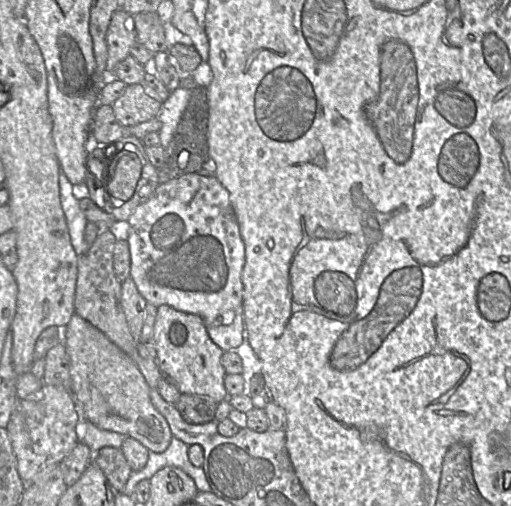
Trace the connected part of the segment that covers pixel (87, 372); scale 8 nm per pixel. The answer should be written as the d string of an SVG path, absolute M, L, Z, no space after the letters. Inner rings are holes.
M77 314L64 328L63 340L70 361L71 392L82 419L100 429L134 438L151 452L164 452L173 435L166 419L152 404L151 388L134 361Z

